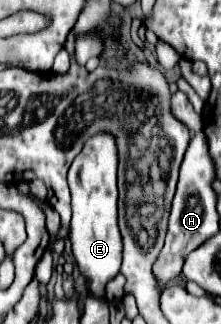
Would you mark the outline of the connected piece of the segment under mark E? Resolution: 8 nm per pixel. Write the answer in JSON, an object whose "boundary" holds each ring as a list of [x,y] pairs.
{"boundary":[[[98,133],[86,141],[82,151],[76,155],[70,167],[70,191],[72,191],[72,223],[70,235],[72,253],[82,275],[90,281],[90,291],[100,297],[104,295],[106,283],[116,277],[122,261],[122,237],[118,231],[118,149],[112,133]]]}

